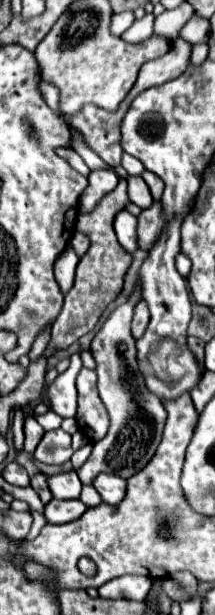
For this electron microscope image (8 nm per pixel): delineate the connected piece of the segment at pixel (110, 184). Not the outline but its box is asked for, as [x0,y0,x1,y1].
[80,171,118,213]

